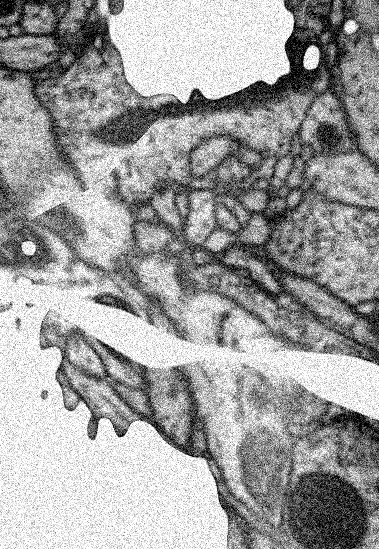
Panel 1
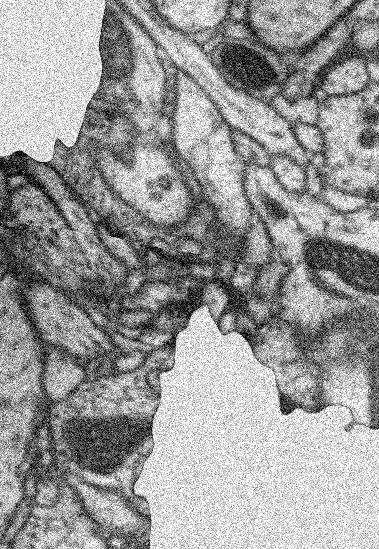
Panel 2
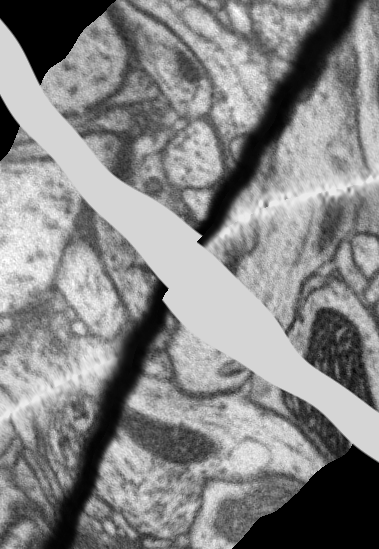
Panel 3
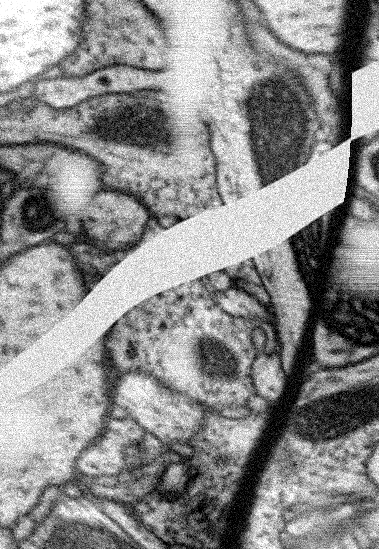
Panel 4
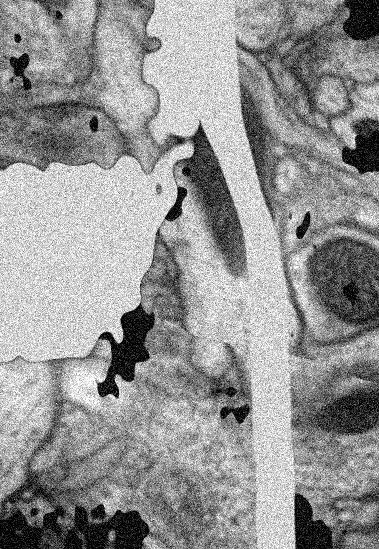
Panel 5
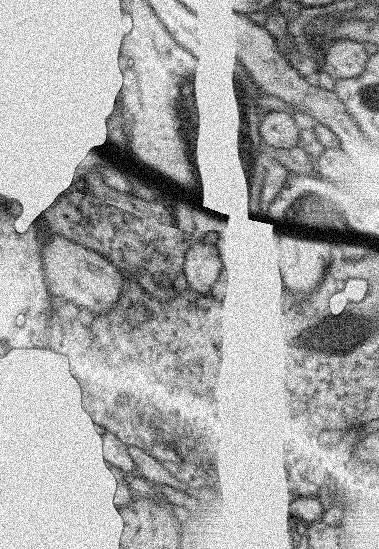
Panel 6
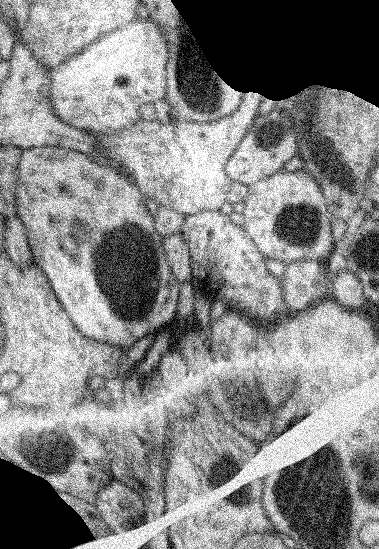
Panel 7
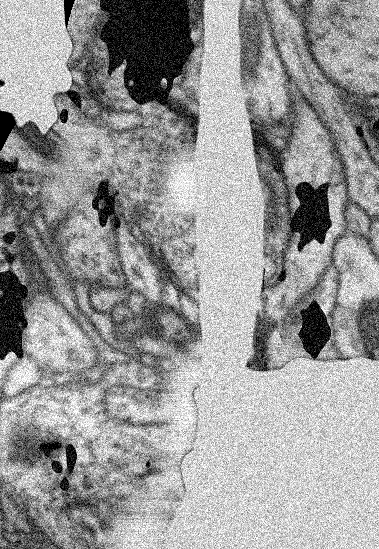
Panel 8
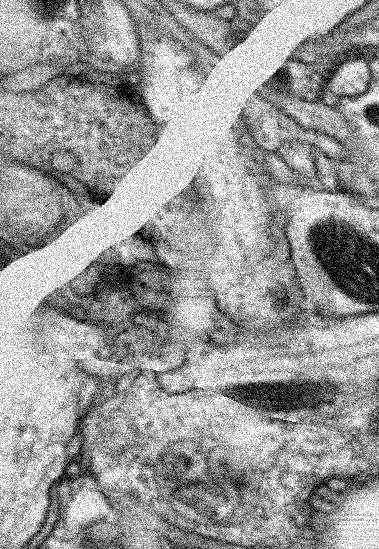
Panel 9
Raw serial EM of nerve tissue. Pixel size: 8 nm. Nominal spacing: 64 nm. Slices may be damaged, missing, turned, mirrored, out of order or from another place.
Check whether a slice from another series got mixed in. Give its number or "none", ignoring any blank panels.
7

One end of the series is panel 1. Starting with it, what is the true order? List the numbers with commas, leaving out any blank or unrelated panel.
1, 2, 8, 9, 3, 6, 5, 4

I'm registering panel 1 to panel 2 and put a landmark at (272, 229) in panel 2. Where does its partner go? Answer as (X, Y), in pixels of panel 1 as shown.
(110, 287)

